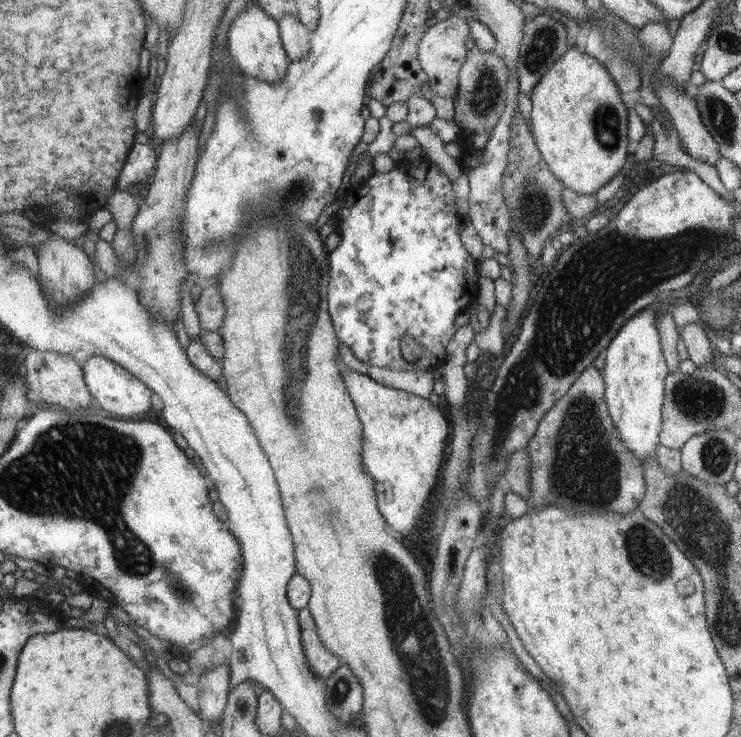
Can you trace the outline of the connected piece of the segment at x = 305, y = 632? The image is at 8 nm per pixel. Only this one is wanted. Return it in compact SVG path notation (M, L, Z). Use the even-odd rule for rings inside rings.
M306 608L298 611L298 624L302 635L302 650L306 656L306 664L314 676L326 682L341 665L336 656L332 656L322 644L317 633L316 623Z

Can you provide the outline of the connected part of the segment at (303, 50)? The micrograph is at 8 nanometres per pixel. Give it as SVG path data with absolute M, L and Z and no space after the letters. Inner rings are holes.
M284 14L278 20L280 38L290 60L302 60L310 52L310 32L292 14Z

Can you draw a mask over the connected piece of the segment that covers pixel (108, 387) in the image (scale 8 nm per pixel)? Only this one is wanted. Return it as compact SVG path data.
M91 356L82 366L82 370L95 406L102 406L108 414L114 414L114 417L118 416L118 418L124 419L142 416L150 410L152 390L144 382L140 382L136 376L132 376L132 372L122 368L120 364L108 360L104 356Z

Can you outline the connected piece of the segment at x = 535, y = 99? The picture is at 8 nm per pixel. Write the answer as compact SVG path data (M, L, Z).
M581 44L576 48L567 48L558 62L544 74L544 78L534 86L530 99L532 101L532 132L537 149L550 167L552 174L564 184L582 196L594 196L596 192L616 174L620 174L628 156L628 110L620 98L620 89L608 70L596 58L588 56Z

